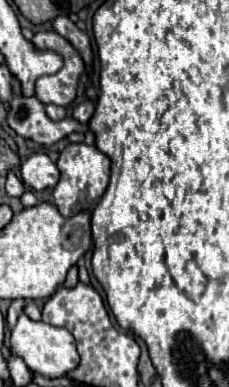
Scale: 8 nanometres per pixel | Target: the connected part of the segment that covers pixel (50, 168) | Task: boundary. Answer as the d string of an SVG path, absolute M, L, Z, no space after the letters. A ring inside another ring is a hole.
M40 152L28 156L22 162L20 174L22 174L22 182L28 184L34 190L54 188L58 178L60 178L60 172L58 172L56 164L46 154L40 154Z

